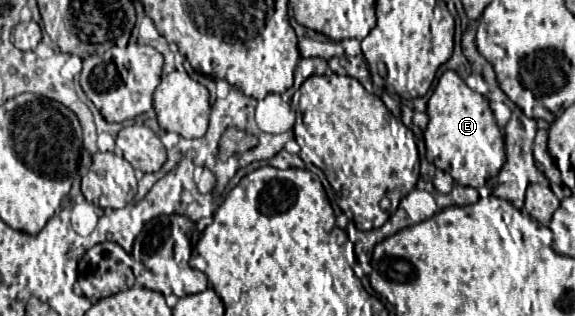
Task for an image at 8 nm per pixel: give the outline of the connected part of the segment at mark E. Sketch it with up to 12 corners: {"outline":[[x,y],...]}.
{"outline":[[452,70],[428,100],[426,158],[480,188],[504,160],[488,100]]}

